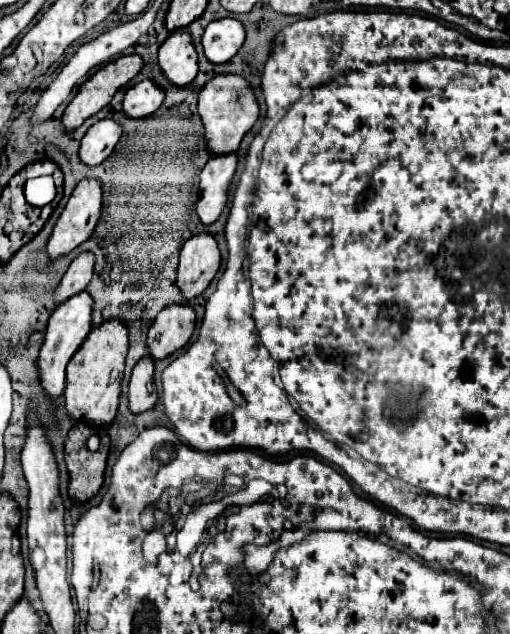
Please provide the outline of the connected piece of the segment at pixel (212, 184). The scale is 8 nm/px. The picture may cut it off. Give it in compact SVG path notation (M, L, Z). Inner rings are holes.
M236 155L212 157L200 173L200 201L196 213L204 225L212 225L228 201L228 185L236 171Z

